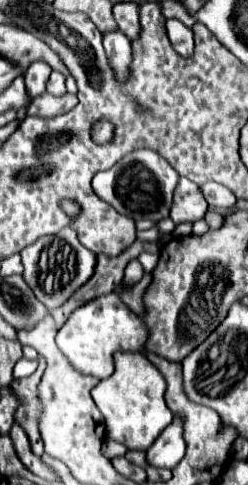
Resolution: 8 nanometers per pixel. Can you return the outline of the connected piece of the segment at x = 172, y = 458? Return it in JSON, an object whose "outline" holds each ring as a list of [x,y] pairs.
{"outline":[[[173,418],[173,422],[161,432],[161,438],[147,450],[147,464],[153,468],[175,468],[185,454],[181,418]]]}

